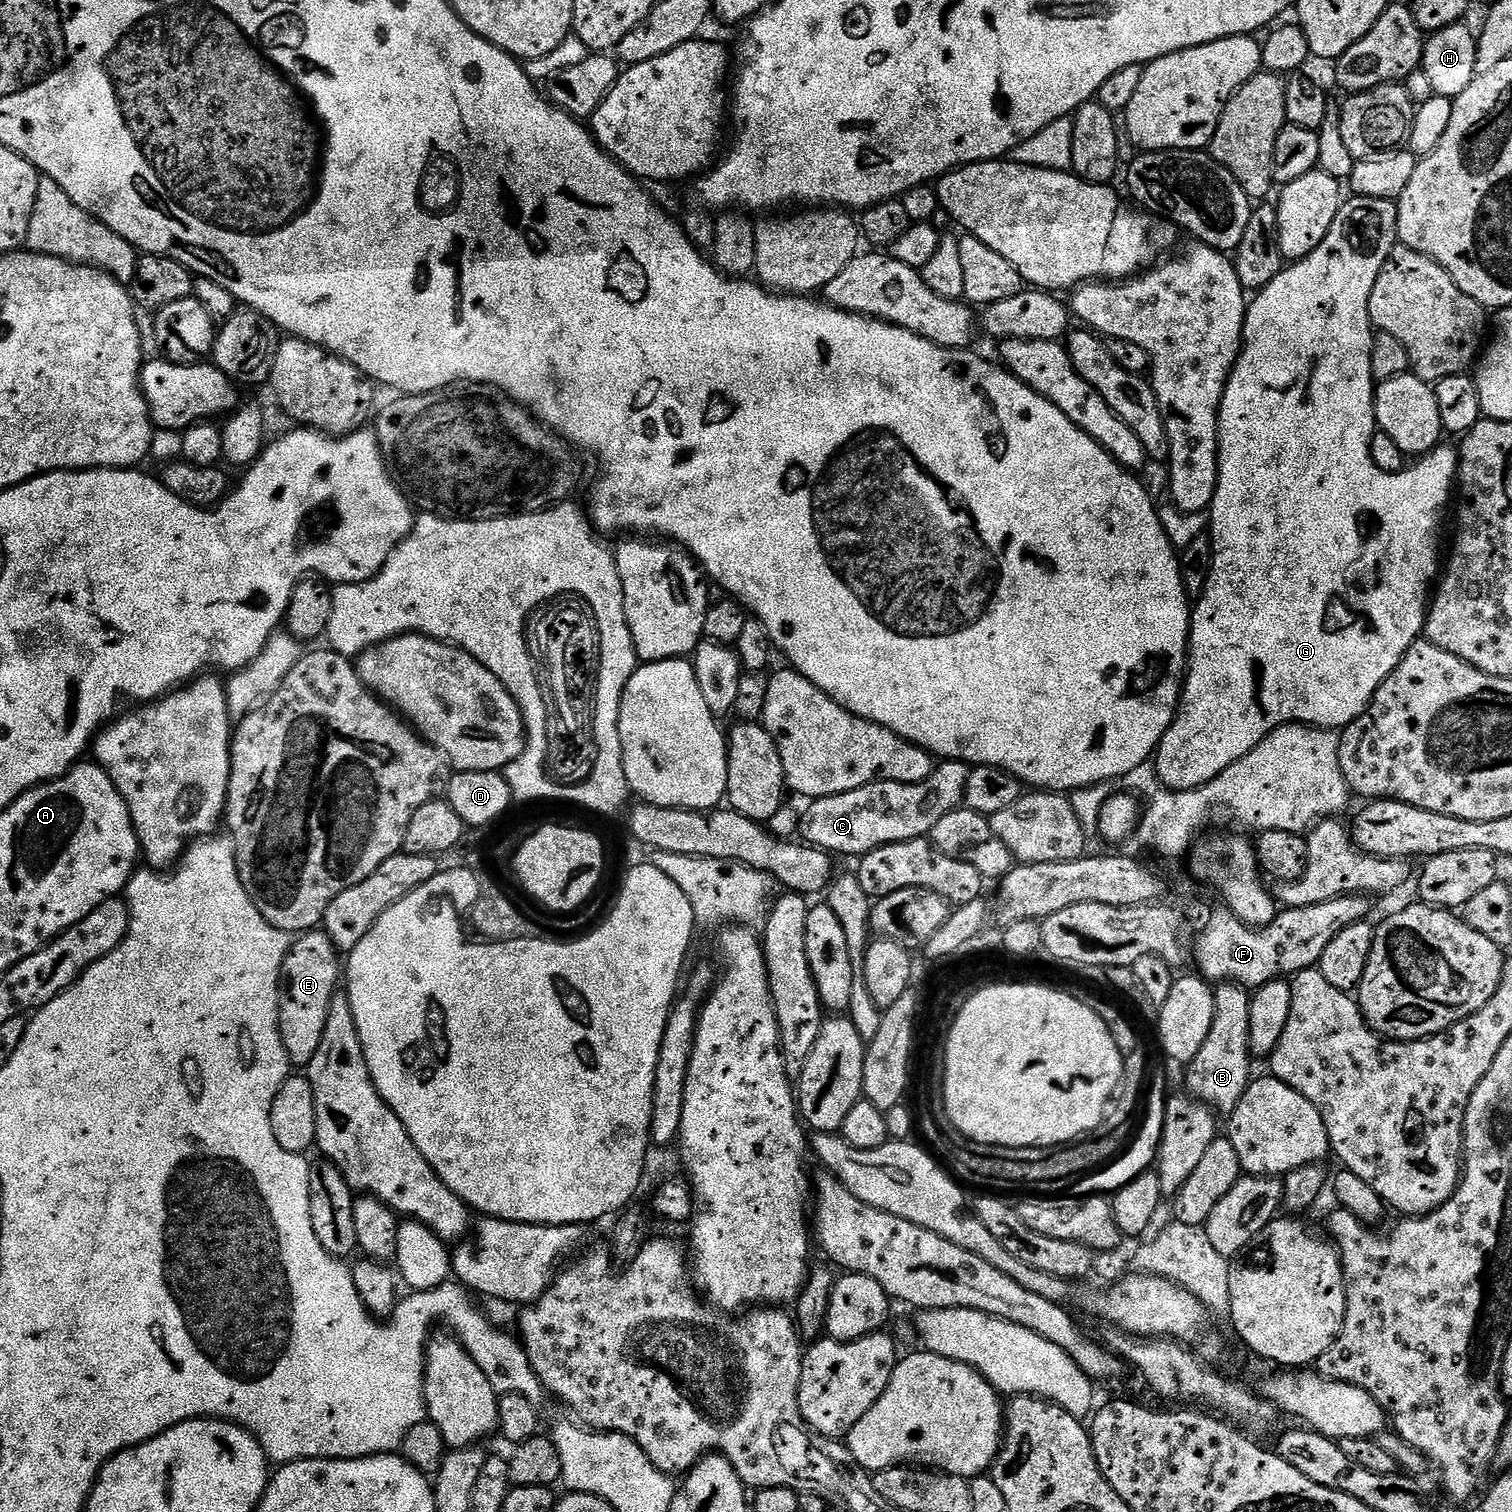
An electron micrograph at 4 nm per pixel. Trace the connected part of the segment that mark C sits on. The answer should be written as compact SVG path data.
M942 760L933 767L930 778L917 784L875 780L866 786L858 786L858 790L846 790L833 796L817 796L809 803L812 805L805 810L804 817L800 820L800 832L813 848L822 848L829 854L841 852L842 855L853 858L864 856L878 846L923 840L932 833L934 826L938 826L940 819L946 818L946 814L963 805L969 771L969 765L963 761Z

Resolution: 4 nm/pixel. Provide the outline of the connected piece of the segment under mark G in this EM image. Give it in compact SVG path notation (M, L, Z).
M1352 198L1349 201L1349 204L1348 201L1341 203L1338 218L1334 218L1334 222L1330 226L1326 238L1318 246L1318 250L1314 250L1306 258L1285 266L1278 274L1278 278L1274 278L1274 282L1270 282L1270 286L1261 288L1259 292L1251 297L1244 314L1244 345L1240 348L1240 356L1237 358L1236 365L1232 368L1230 378L1226 382L1226 390L1220 403L1220 421L1218 422L1218 446L1220 447L1220 452L1218 453L1218 486L1214 490L1214 498L1212 499L1210 509L1212 568L1208 572L1206 586L1202 590L1202 594L1195 601L1192 610L1192 629L1188 632L1188 666L1180 694L1180 706L1176 709L1176 717L1170 726L1170 730L1166 730L1160 747L1154 753L1156 773L1160 775L1160 782L1165 788L1173 792L1185 792L1191 788L1203 788L1215 776L1220 776L1222 770L1234 766L1234 762L1238 762L1238 758L1250 754L1250 750L1254 750L1254 746L1258 746L1258 742L1262 742L1262 738L1266 738L1283 724L1311 724L1314 728L1326 728L1329 730L1344 729L1347 724L1354 722L1366 711L1369 702L1374 698L1374 694L1382 686L1382 682L1386 682L1386 678L1396 669L1398 662L1402 662L1406 650L1410 650L1410 646L1414 641L1421 639L1424 631L1424 621L1428 618L1430 593L1433 591L1434 581L1437 579L1438 573L1442 568L1440 523L1444 520L1444 511L1448 508L1448 499L1451 496L1453 499L1454 496L1454 485L1457 483L1460 471L1460 453L1455 447L1448 448L1444 452L1444 461L1441 464L1436 460L1432 460L1433 458L1428 458L1423 461L1423 464L1425 463L1424 468L1409 467L1402 472L1383 472L1382 470L1378 470L1378 466L1374 466L1374 458L1370 458L1370 442L1372 441L1372 435L1378 429L1376 426L1376 384L1372 379L1372 371L1370 370L1370 354L1372 353L1374 329L1372 319L1368 313L1368 303L1370 302L1370 290L1374 290L1374 282L1378 278L1378 274L1382 270L1386 258L1392 253L1392 249L1398 243L1396 234L1396 205L1390 200L1361 200L1359 198Z

